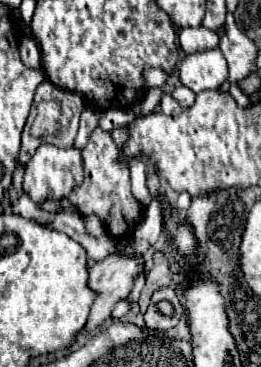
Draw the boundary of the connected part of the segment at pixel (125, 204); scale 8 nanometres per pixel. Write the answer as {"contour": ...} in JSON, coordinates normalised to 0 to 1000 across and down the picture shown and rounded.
{"contour":[[[368,349],[337,381],[337,398],[314,409],[322,490],[261,529],[261,545],[314,589],[345,589],[345,583],[375,589],[391,605],[406,605],[421,643],[460,649],[460,643],[513,632],[536,616],[536,605],[552,599],[552,556],[506,534],[498,469],[444,431],[452,431],[452,409],[444,409],[429,371],[414,360]]]}

